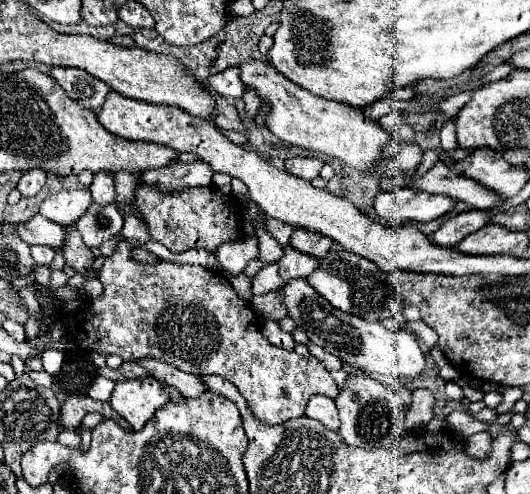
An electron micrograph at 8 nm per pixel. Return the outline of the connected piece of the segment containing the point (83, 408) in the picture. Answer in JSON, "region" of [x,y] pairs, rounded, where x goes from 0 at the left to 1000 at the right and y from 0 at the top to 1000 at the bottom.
{"region":[[[132,800],[125,808],[125,816],[117,820],[117,836],[113,836],[117,840],[117,856],[121,856],[121,864],[140,868],[143,860],[151,860],[155,844],[162,836],[174,836],[174,832],[181,832],[181,836],[189,836],[189,840],[219,852],[234,872],[249,868],[249,864],[242,864],[242,856],[234,856],[234,848],[226,848],[226,840],[219,840],[219,832],[211,832],[208,816],[177,812],[177,808],[158,804],[158,800]]]}

